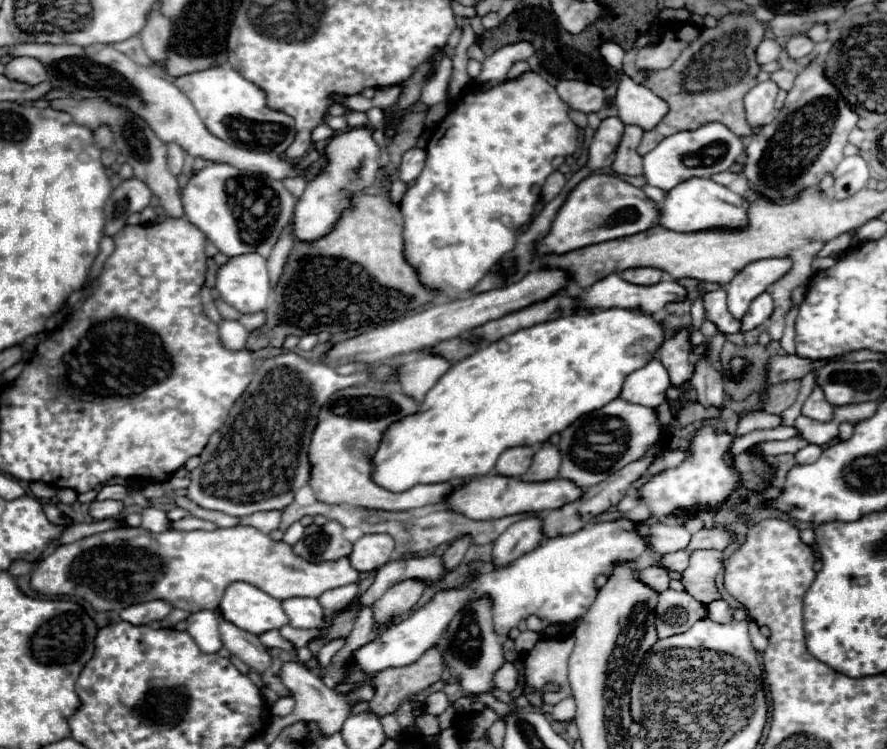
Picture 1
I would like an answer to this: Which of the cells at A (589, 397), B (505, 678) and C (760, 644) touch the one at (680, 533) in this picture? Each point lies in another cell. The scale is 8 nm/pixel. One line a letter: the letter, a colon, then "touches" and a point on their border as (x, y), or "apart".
A: apart
B: apart
C: apart

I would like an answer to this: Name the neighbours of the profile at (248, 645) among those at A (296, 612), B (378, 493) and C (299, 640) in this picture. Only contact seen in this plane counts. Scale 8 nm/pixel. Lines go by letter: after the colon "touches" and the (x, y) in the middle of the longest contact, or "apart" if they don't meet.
A: apart
B: apart
C: apart

